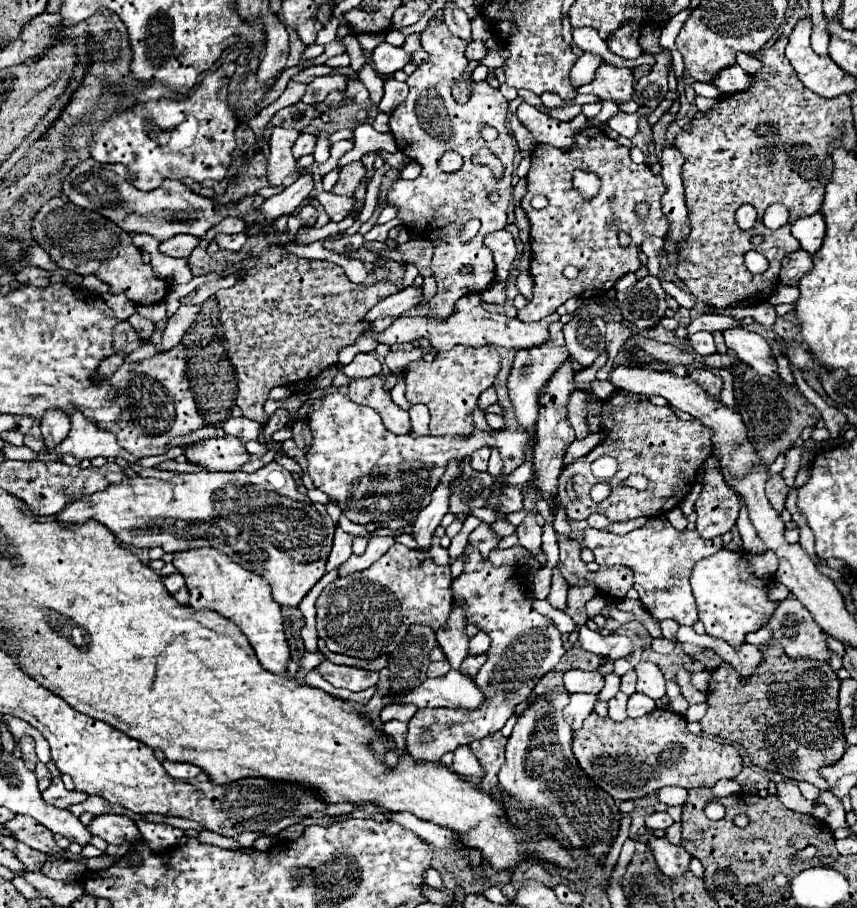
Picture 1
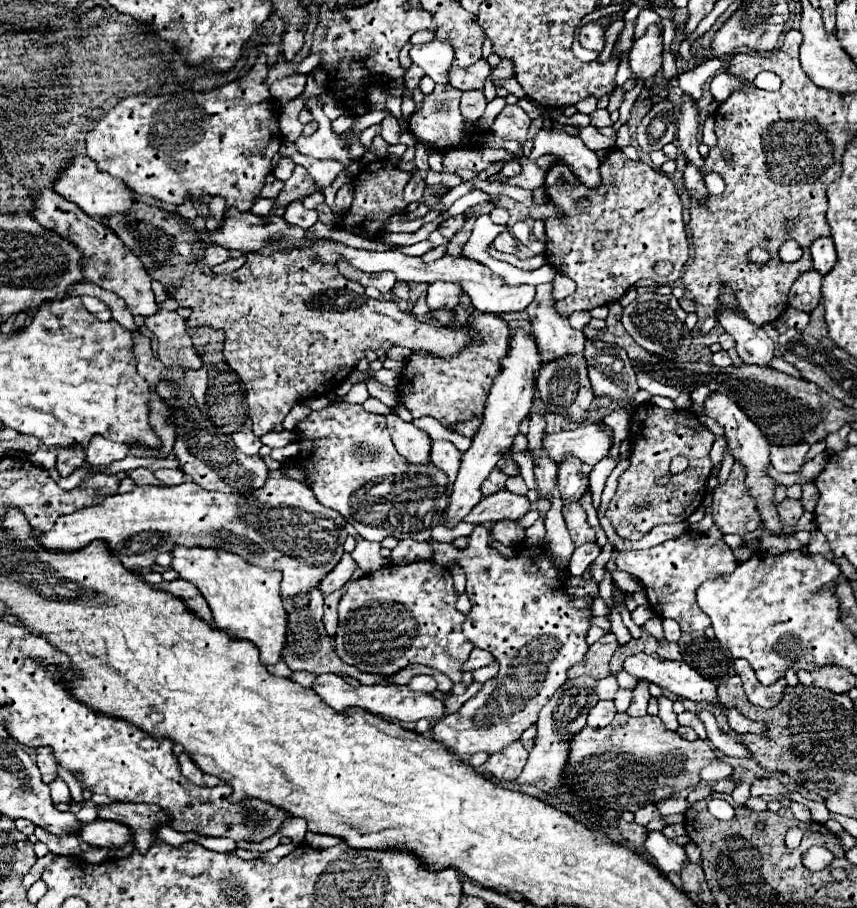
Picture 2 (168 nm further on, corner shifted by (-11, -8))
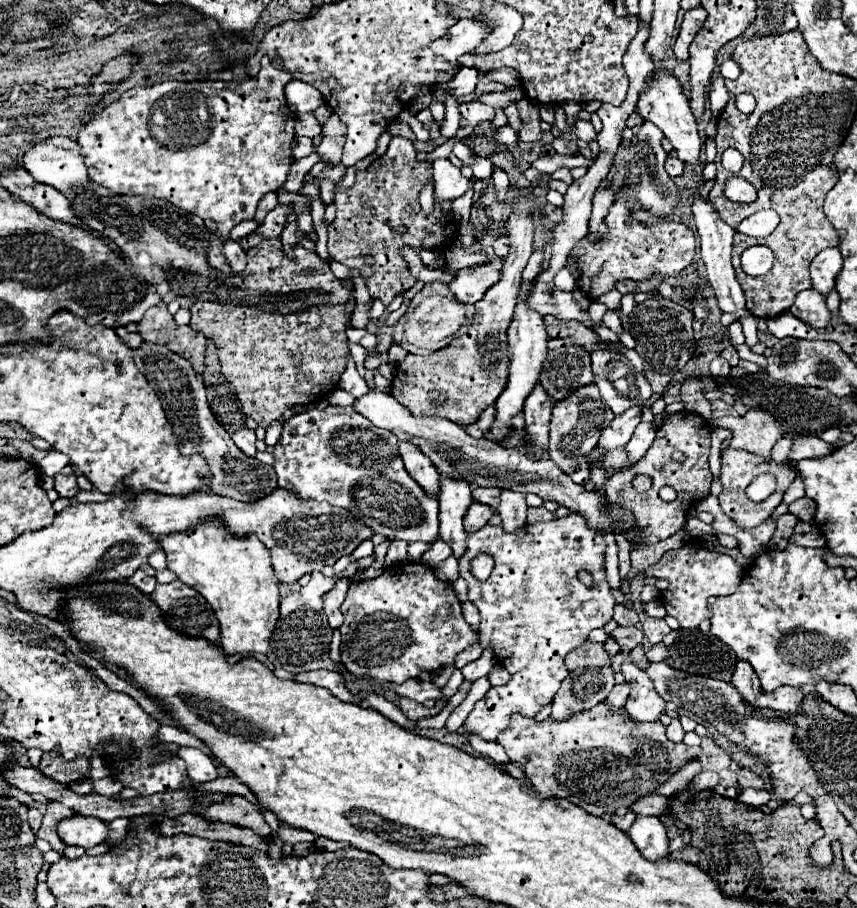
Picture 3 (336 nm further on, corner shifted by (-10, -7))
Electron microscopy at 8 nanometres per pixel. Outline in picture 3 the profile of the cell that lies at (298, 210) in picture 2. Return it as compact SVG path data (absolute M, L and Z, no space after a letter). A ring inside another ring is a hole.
M289 222L287 228L281 234L281 242L283 242L283 250L291 252L291 246L297 244L297 222Z

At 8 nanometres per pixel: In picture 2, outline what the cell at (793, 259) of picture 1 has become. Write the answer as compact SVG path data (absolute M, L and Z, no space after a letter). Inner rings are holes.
M814 269L802 273L800 279L790 289L790 305L798 311L812 313L822 299L820 287L822 287L822 275L818 275Z

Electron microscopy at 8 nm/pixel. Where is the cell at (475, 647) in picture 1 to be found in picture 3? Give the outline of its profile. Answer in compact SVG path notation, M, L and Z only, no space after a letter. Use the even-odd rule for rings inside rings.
M495 664L495 666L491 668L491 672L487 674L487 678L489 678L491 686L501 686L501 684L507 684L511 676L509 676L509 672L507 672L501 664Z

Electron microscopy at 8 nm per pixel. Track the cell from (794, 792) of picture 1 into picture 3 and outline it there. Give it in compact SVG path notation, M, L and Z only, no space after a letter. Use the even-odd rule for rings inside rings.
M737 768L737 778L739 778L739 788L755 788L755 790L765 790L765 782L759 774L747 770L747 768Z

